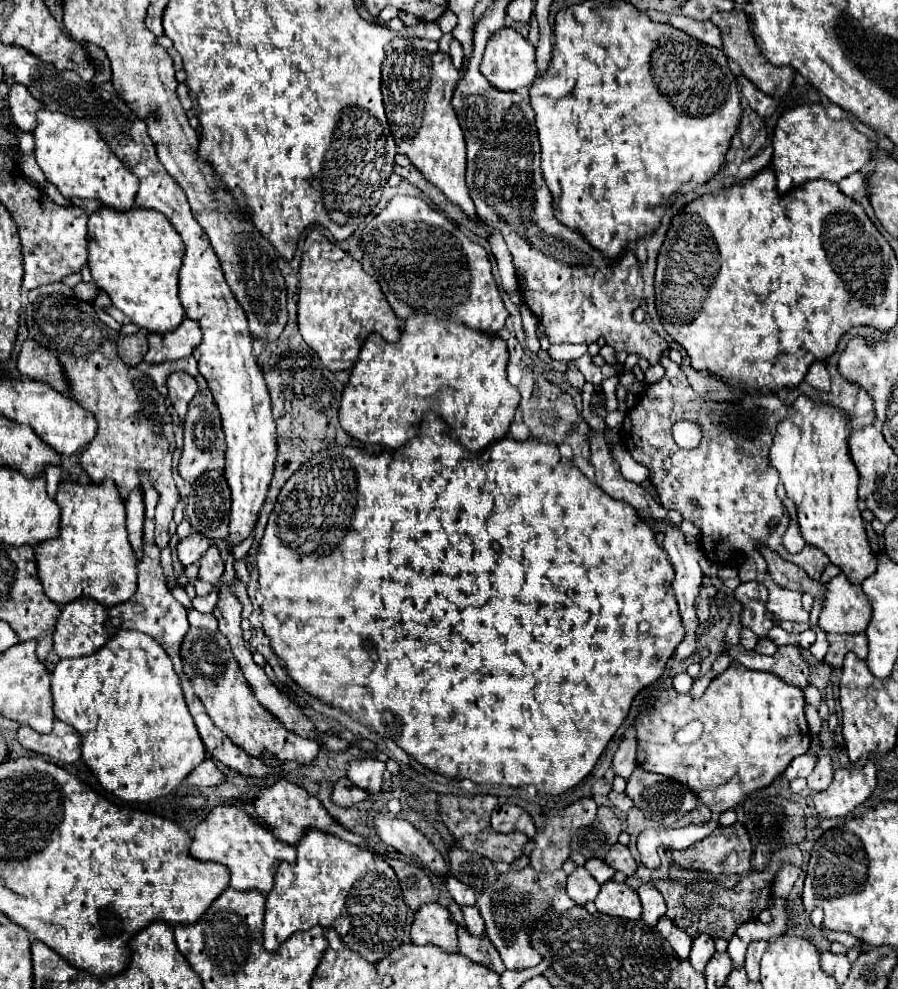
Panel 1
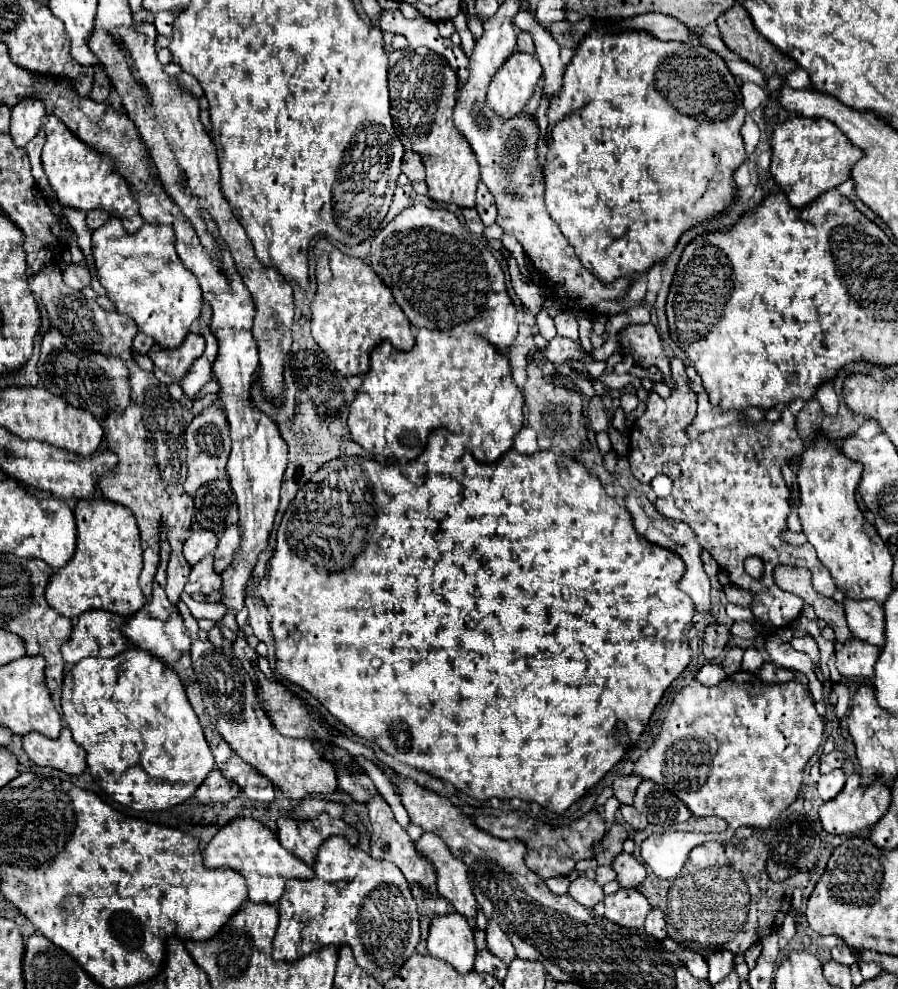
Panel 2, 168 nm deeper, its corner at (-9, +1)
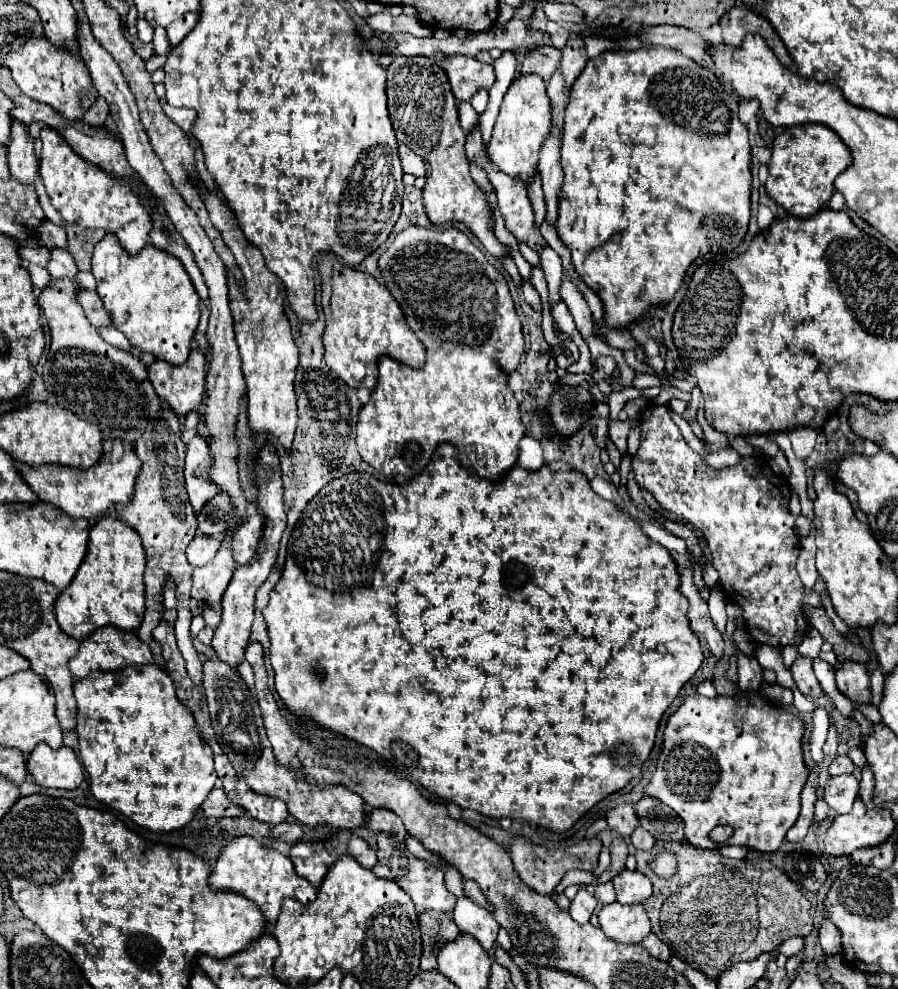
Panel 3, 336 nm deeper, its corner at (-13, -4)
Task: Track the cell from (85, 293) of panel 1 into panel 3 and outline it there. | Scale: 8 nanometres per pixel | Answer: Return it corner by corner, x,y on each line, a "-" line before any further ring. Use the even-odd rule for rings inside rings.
52,247
52,249
48,249
48,253
50,253
48,265
46,265
48,273
50,273
52,277
56,277
56,279
62,279
62,277
74,279
74,275
78,273
78,267
76,267
72,255
68,253
68,249

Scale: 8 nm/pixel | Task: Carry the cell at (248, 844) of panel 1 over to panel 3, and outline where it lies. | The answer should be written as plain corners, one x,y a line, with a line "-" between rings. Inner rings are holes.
236,837
222,851
208,883
214,891
234,891
234,893
244,895
246,899
254,901
262,909
262,913
266,915
268,923
272,923
272,925
278,919
282,899
290,897
300,903
312,903
316,899
316,887
312,887
306,879
296,875
294,865
286,855
278,853
276,849
260,845
252,837

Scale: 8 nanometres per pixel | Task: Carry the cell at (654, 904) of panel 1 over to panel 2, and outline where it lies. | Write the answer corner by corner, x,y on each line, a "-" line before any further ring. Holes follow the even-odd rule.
652,908
646,916
646,924
644,924
646,932
652,934
658,940
666,938
666,914
660,908

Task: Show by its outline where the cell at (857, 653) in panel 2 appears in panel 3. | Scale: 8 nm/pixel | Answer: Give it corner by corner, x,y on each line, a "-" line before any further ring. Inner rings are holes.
844,663
836,671
836,683
850,701
870,703
870,675
864,663

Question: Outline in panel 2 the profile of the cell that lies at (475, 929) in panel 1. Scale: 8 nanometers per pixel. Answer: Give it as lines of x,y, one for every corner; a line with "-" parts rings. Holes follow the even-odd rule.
488,920
488,926
486,926
486,944
488,944
488,950
494,956
498,956
500,960
504,960
506,964
510,964
516,958
512,942
502,932
502,928
498,928
496,920

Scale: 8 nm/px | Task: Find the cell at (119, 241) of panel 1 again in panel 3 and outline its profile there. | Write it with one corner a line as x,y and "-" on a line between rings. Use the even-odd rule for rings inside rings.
108,233
94,249
92,275
96,277
96,291
104,303
104,309
110,313
112,325
126,335
132,349
142,351
142,353
152,353
156,359
162,359
170,365
182,365
188,359
190,345
192,345
192,339
200,321
200,307
198,307
200,297
184,265
176,257
152,245
146,245
138,255
128,255
120,247
118,239
114,239
112,233

